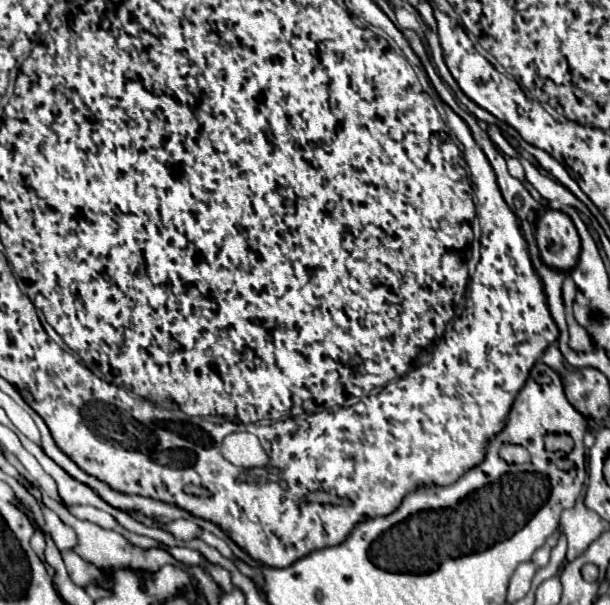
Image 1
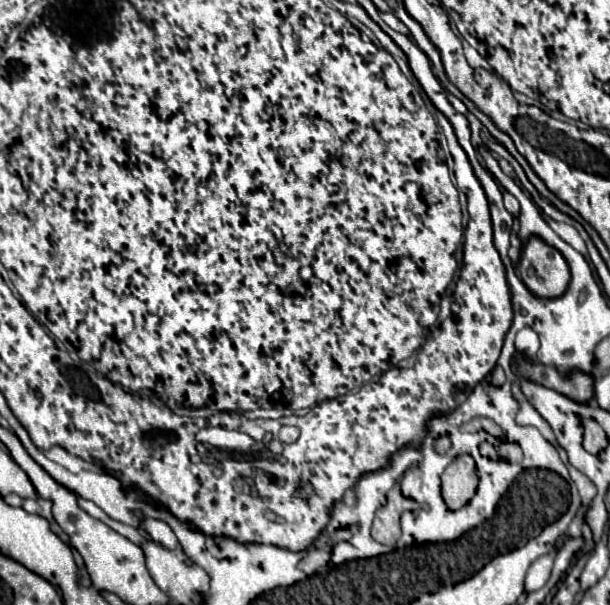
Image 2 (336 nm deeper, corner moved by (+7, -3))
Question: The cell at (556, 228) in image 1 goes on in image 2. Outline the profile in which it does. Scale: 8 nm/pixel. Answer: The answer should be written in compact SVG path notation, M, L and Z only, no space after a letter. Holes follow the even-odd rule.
M531 237L521 253L519 261L521 281L537 297L559 297L565 293L571 273L565 257L539 237Z

